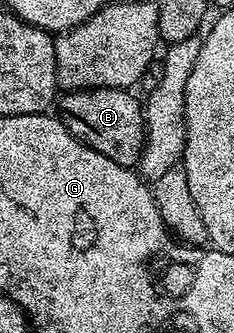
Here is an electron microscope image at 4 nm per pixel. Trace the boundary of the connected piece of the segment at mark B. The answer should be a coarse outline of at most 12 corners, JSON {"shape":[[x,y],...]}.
{"shape":[[82,88],[59,97],[76,140],[135,169],[144,110],[135,91]]}

